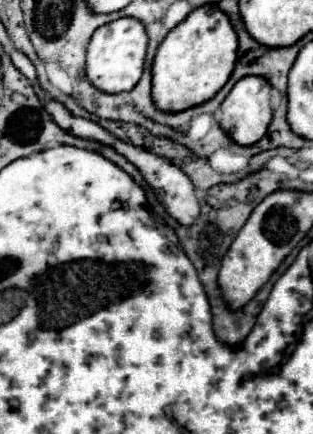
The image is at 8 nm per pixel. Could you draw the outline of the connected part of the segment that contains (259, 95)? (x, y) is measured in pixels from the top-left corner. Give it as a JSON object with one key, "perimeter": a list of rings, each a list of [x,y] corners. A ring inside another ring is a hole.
{"perimeter":[[[245,75],[241,77],[231,93],[225,97],[221,103],[221,113],[219,113],[219,123],[225,129],[225,133],[237,141],[239,145],[253,145],[257,139],[261,139],[269,127],[271,121],[271,105],[269,105],[269,93],[271,85],[265,77],[257,75]]]}

